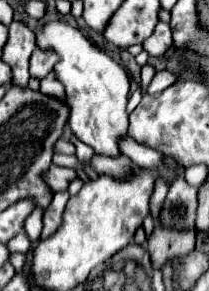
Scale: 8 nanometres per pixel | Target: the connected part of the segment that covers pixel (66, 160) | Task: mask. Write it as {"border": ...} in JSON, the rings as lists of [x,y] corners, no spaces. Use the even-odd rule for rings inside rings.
{"border":[[[54,147],[52,163],[55,163],[55,165],[59,165],[59,167],[71,167],[71,169],[83,169],[83,167],[85,167],[85,163],[77,159],[76,149],[75,155],[65,155],[65,153],[55,153]]]}

